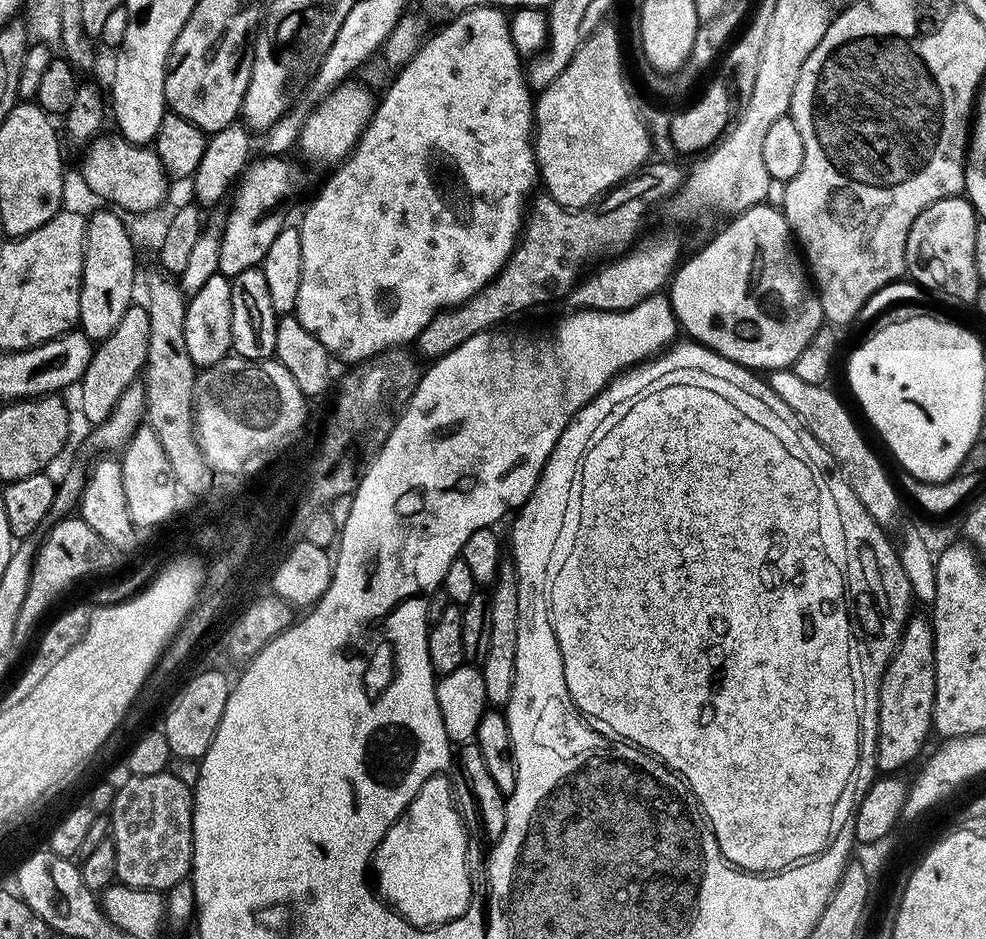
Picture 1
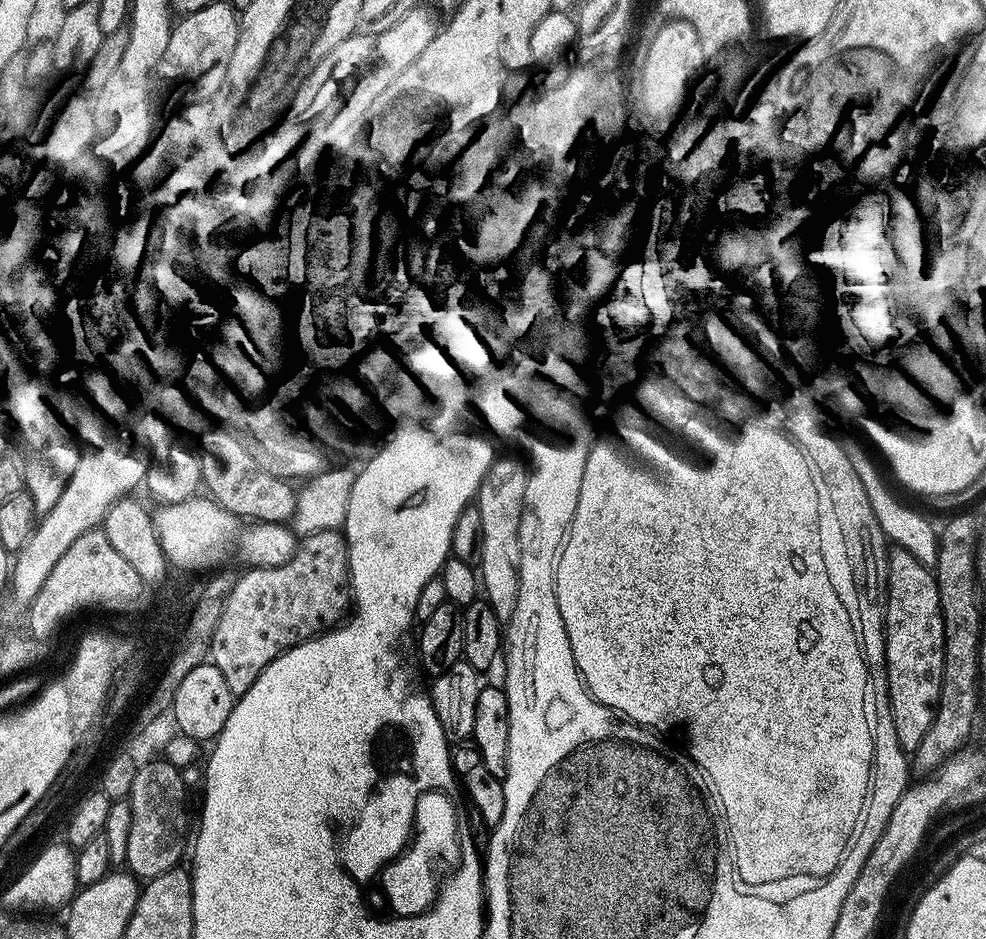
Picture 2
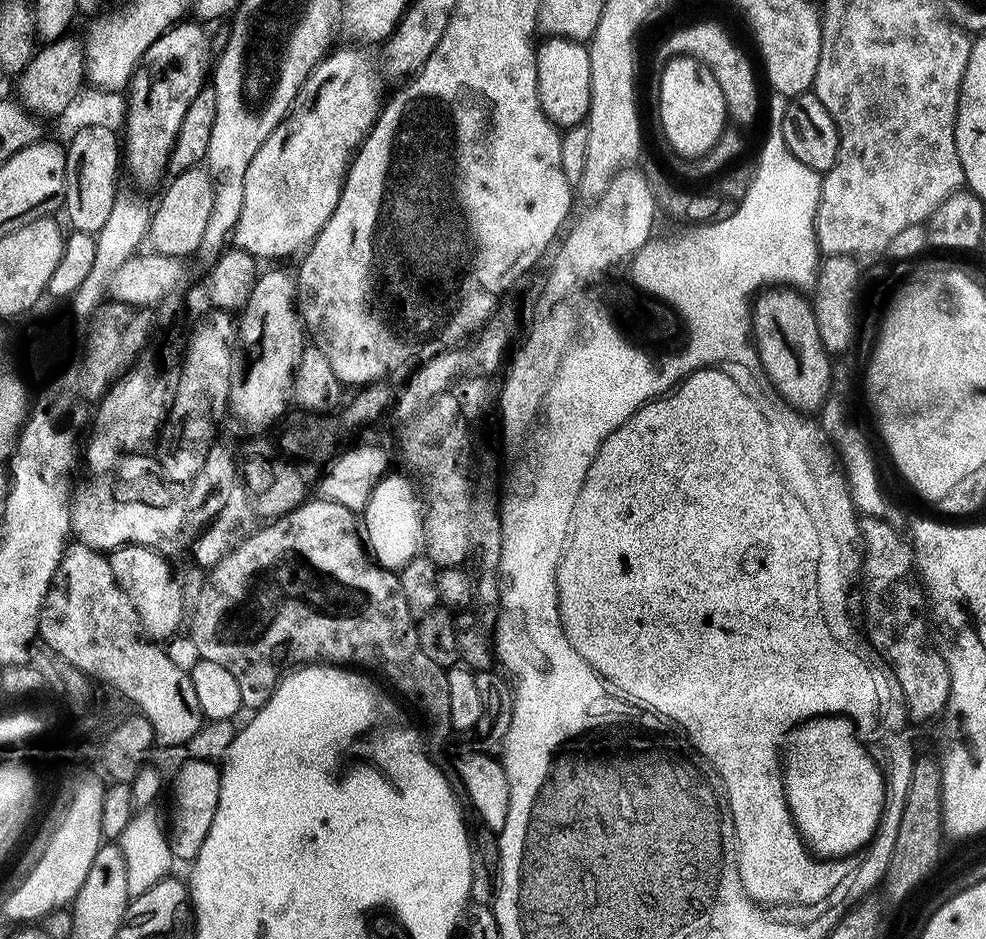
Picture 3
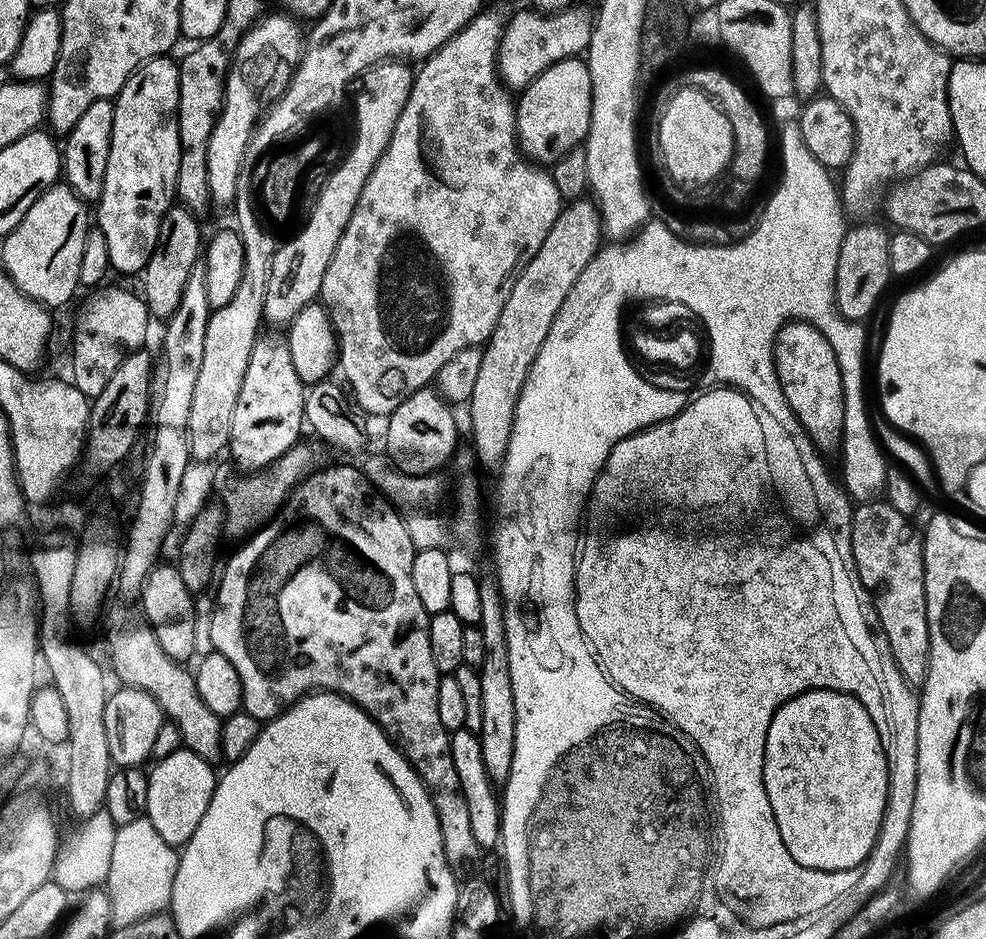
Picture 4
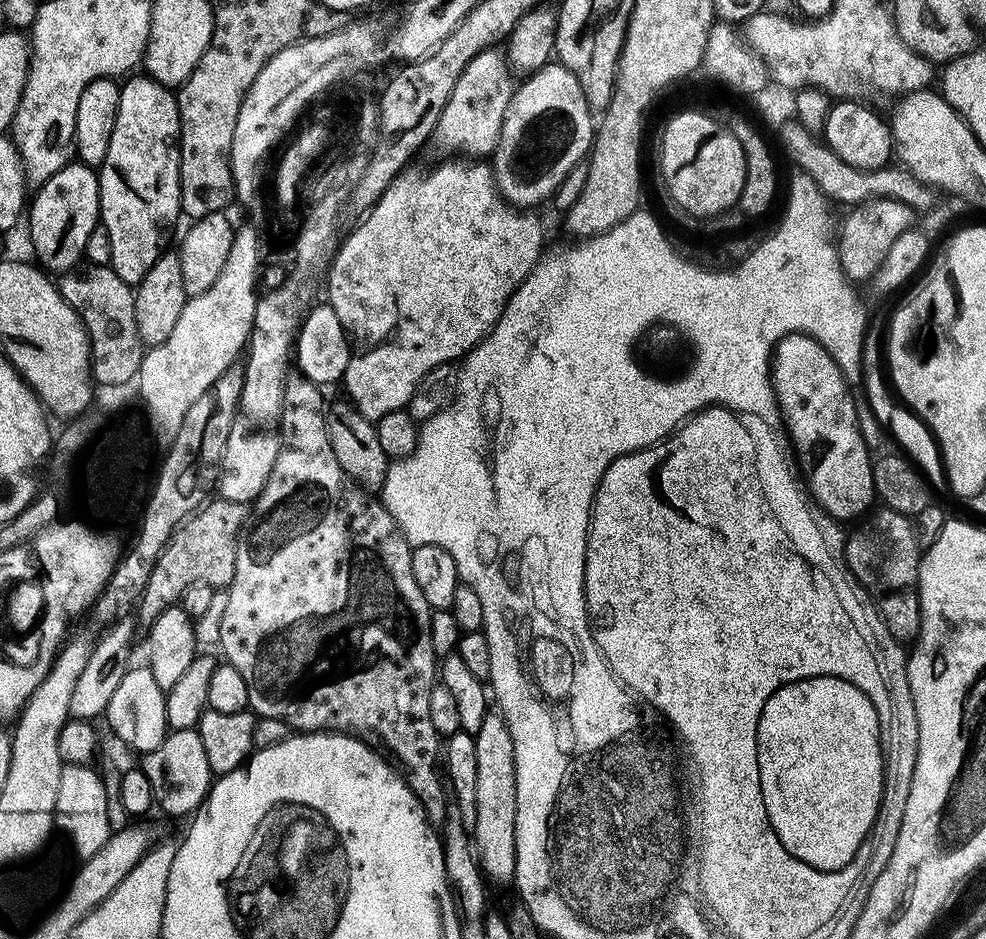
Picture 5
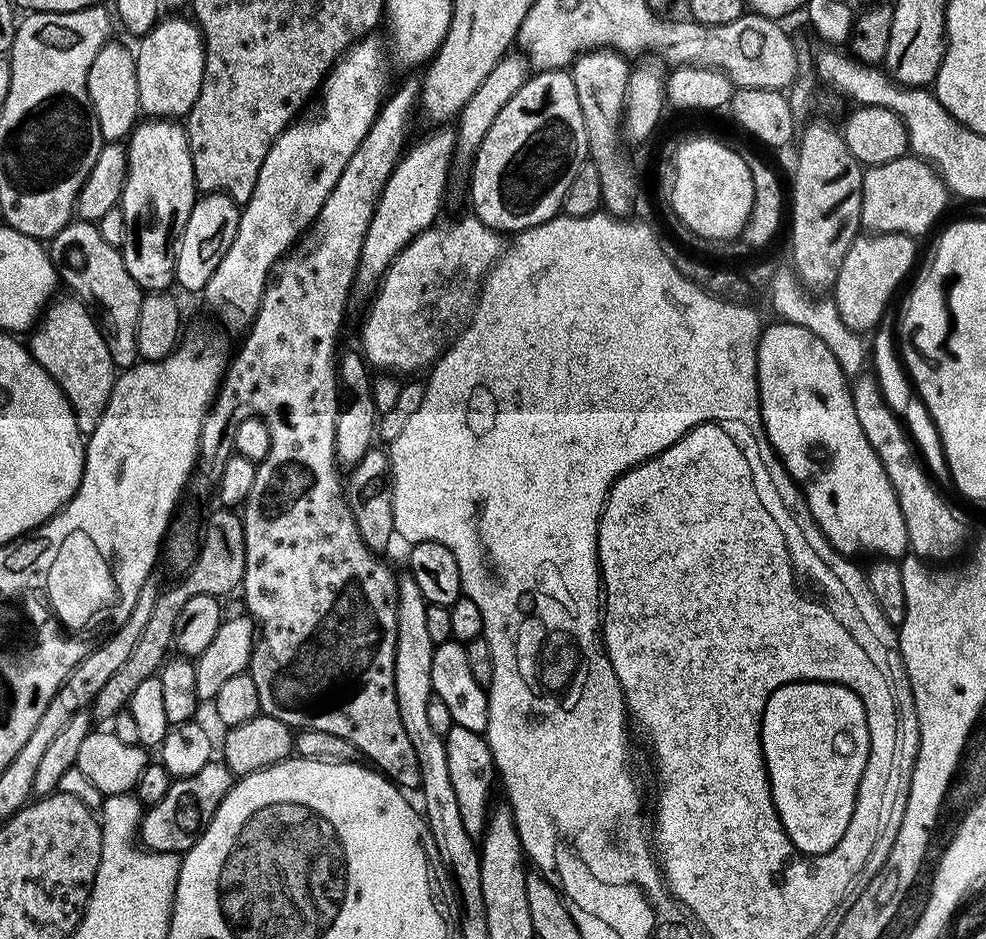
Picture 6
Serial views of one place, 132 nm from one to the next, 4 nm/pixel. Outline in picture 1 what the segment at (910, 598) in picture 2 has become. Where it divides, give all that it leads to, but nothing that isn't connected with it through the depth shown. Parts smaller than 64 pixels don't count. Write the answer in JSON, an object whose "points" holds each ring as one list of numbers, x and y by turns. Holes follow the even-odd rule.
{"points":[[913,615,907,626,904,628,904,633,900,639,900,645,896,648,896,653,892,656,892,661,887,664,886,670,882,674,882,682,880,683,880,693,878,694,878,746,876,747,876,767,884,774,900,774,903,773,903,768,907,764,912,764,916,759,921,759,920,751,924,748,924,743,927,742,928,736,933,735,932,731,932,715,934,714,934,634,932,633,932,622,927,615]]}

